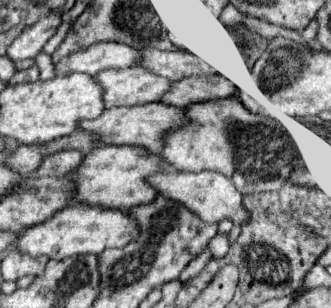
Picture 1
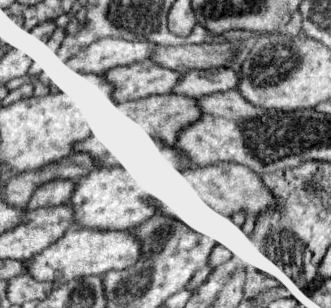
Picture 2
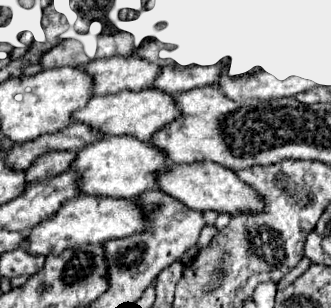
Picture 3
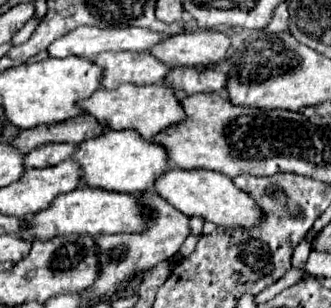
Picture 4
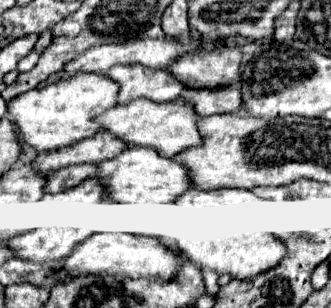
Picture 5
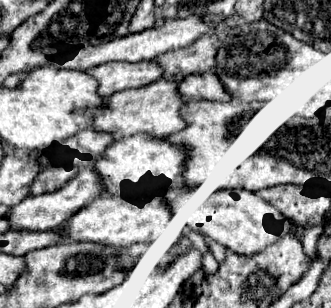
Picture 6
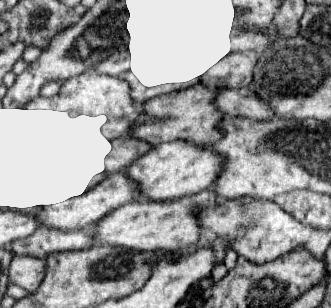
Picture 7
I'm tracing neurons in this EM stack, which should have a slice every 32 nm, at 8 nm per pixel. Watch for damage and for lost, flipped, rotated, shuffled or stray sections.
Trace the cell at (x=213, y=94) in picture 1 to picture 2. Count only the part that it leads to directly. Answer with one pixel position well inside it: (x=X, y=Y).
(x=199, y=83)

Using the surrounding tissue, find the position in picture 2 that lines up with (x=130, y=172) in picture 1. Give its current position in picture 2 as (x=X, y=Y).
(x=119, y=194)

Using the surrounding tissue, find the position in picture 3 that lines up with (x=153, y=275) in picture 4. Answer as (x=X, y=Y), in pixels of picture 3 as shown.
(x=168, y=275)

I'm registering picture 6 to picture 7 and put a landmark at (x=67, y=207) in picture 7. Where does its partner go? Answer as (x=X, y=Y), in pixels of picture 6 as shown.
(x=45, y=205)

